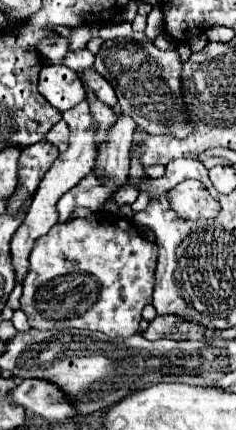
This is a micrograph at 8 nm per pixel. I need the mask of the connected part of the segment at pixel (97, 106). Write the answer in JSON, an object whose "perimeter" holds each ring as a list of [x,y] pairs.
{"perimeter":[[[87,92],[87,102],[91,104],[91,112],[93,112],[93,116],[97,118],[97,122],[99,122],[99,130],[97,130],[97,146],[101,144],[101,142],[105,142],[105,136],[107,136],[107,130],[113,126],[113,122],[115,122],[115,110],[111,108],[111,106],[107,106],[107,104],[103,104],[103,102],[99,102],[91,92]]]}

